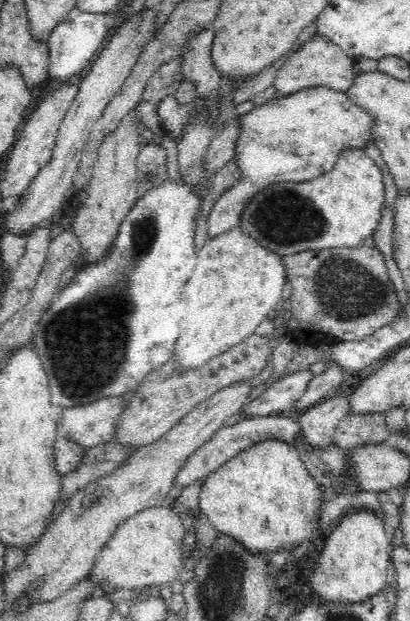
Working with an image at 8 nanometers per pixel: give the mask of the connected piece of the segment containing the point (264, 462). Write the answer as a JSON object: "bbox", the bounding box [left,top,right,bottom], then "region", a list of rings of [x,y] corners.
{"bbox":[198,440,325,555],"region":[[[281,440],[259,441],[237,453],[205,478],[199,495],[198,511],[209,518],[212,527],[225,536],[239,541],[253,555],[269,554],[279,549],[292,553],[301,544],[312,544],[321,531],[320,513],[325,503],[321,484],[305,468],[298,449]]]}

